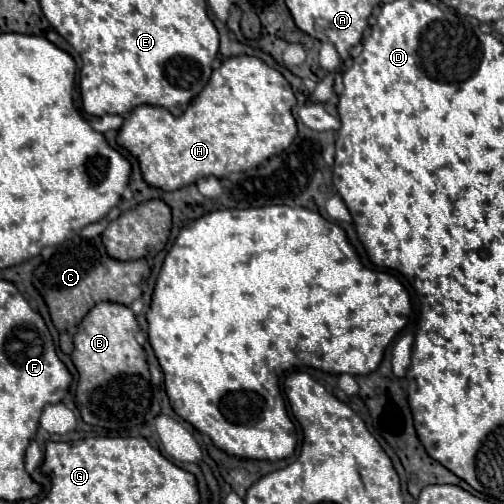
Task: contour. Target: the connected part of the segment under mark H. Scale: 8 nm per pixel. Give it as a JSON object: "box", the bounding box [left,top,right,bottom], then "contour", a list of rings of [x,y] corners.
{"box":[117,56,297,190],"contour":[[[235,56],[225,60],[207,82],[205,90],[193,98],[185,114],[173,116],[167,110],[155,106],[137,106],[125,116],[125,122],[117,134],[117,144],[133,154],[139,162],[143,180],[159,190],[179,190],[195,184],[199,178],[227,178],[233,172],[243,172],[265,162],[269,156],[283,152],[297,136],[297,124],[291,114],[295,96],[289,82],[263,60],[253,56]]]}

